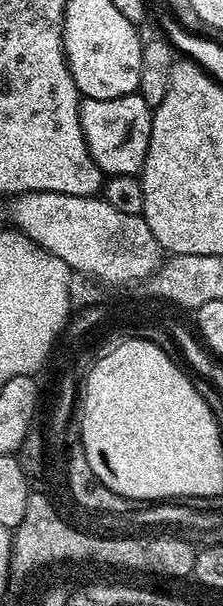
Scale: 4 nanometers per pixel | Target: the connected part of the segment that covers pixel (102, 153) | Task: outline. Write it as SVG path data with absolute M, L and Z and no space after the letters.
M140 93L119 96L115 100L85 98L81 103L79 120L87 140L89 154L100 168L102 175L140 175L147 148L151 144L153 110Z

